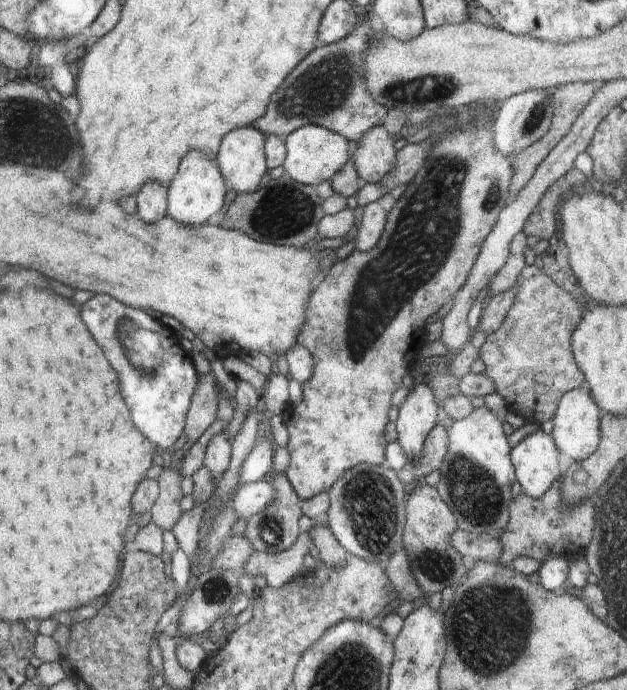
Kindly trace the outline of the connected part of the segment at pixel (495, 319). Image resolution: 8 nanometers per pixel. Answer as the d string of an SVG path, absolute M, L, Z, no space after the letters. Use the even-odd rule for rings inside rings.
M512 286L510 290L502 292L502 294L488 297L488 300L484 302L477 329L482 330L484 334L492 334L502 326L508 310L512 308L512 304L516 300L516 288L517 286Z

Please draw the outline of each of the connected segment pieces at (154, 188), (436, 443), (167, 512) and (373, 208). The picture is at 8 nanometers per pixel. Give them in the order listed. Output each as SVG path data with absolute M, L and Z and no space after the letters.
M148 182L138 190L136 202L138 218L146 224L154 224L167 214L167 187L160 182Z
M436 423L424 441L424 448L420 450L420 456L408 461L397 472L400 482L404 485L414 484L418 478L425 478L430 472L439 470L448 450L448 442L447 429L441 423Z
M177 466L162 468L158 476L158 498L152 505L152 524L164 530L172 530L183 514L183 494L180 488L183 476Z
M378 201L365 206L362 212L362 222L354 238L355 250L360 252L372 250L378 244L386 222L387 214Z

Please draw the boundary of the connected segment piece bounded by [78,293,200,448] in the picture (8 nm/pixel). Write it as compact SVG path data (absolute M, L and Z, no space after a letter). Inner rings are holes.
M107 294L92 296L78 309L80 314L84 314L84 322L88 322L88 330L92 330L94 338L98 326L99 345L106 352L116 354L118 372L124 376L136 376L122 378L122 390L126 392L124 398L128 398L128 406L132 406L134 426L142 430L142 434L148 436L156 447L174 445L183 433L200 375L194 369L191 354L179 344L181 336L146 311L125 305Z

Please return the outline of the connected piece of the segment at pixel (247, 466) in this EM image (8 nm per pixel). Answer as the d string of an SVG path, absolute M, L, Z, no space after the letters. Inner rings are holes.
M261 434L262 439L258 439L254 448L250 450L250 454L246 456L246 460L240 466L240 474L238 474L238 486L244 486L248 482L256 482L267 478L271 473L271 461L273 456L272 448L268 440Z

